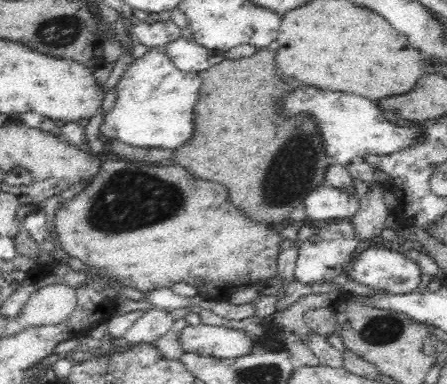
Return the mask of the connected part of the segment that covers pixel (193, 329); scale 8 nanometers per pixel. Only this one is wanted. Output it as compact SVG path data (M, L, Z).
M204 323L188 325L181 330L179 341L183 352L195 352L215 358L241 358L251 354L253 338L249 333Z

